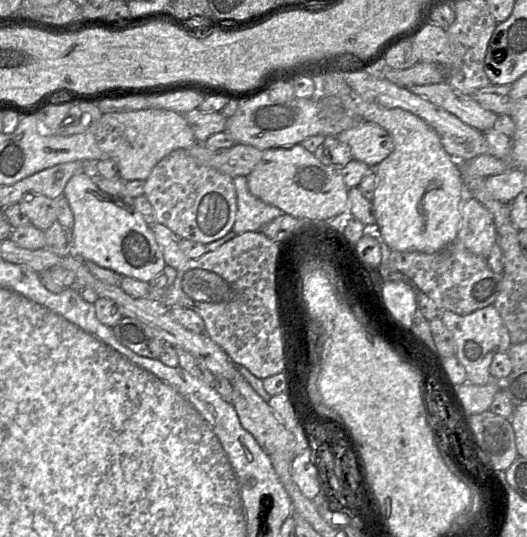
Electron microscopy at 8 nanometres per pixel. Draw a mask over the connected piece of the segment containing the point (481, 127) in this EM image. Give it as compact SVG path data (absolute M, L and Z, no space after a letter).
M447 82L415 85L409 87L409 90L455 115L462 122L480 132L491 129L498 118L494 112L484 109L471 96L454 89Z

